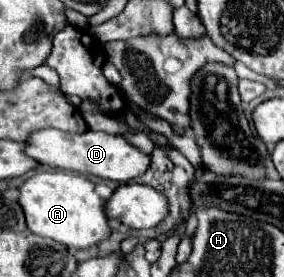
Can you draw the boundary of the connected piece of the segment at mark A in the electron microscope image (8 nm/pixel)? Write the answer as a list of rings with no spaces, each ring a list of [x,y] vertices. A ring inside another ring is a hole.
[[[62,171],[36,173],[18,187],[18,203],[24,211],[26,225],[32,233],[54,239],[62,245],[74,245],[76,249],[88,249],[108,237],[108,219],[104,215],[104,199],[94,193],[94,183],[80,175]]]

